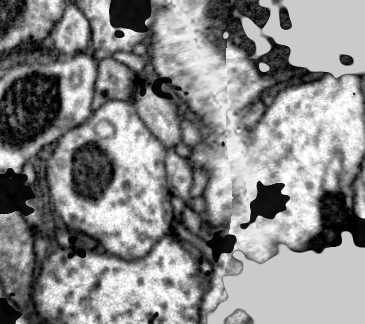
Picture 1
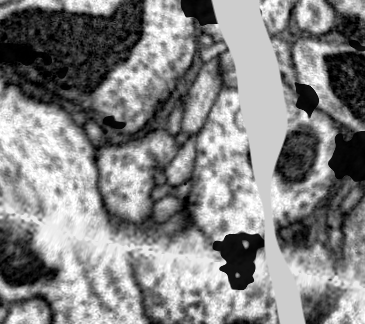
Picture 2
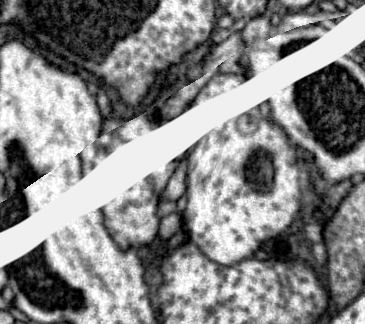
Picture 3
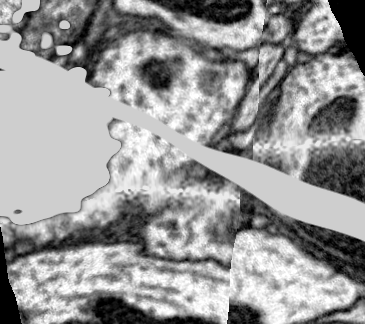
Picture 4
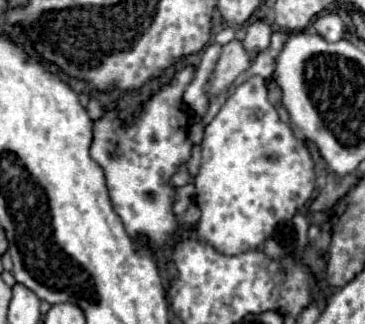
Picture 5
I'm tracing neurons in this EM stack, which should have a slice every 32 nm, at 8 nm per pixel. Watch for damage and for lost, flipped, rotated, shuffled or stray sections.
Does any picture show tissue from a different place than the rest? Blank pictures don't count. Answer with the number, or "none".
none

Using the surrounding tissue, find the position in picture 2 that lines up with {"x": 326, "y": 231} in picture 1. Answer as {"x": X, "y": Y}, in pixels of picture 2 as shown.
{"x": 21, "y": 249}

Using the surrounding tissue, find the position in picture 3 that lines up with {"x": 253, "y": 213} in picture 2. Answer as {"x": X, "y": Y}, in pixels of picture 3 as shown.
{"x": 238, "y": 227}

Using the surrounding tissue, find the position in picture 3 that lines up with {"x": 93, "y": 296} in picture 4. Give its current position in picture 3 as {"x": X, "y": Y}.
{"x": 94, "y": 311}

